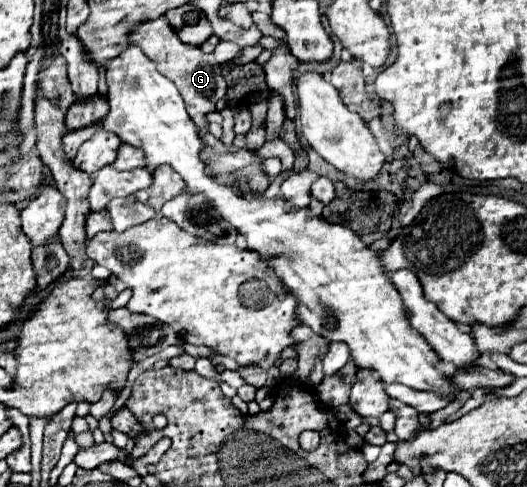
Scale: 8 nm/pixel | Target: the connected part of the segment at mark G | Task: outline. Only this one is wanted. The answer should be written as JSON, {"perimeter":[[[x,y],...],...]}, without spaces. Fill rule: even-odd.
{"perimeter":[[[165,17],[141,23],[141,27],[137,27],[137,31],[129,39],[131,39],[133,45],[139,45],[143,49],[143,53],[151,61],[157,63],[157,69],[159,69],[161,75],[165,75],[167,79],[171,79],[177,85],[179,93],[185,99],[185,107],[187,107],[189,117],[193,119],[193,123],[201,131],[205,131],[209,127],[205,115],[211,113],[211,111],[215,111],[217,101],[221,97],[225,97],[225,93],[227,93],[227,83],[221,77],[221,67],[215,61],[213,53],[207,55],[199,47],[189,47],[189,45],[181,43],[177,39],[177,33],[169,27],[169,23],[167,23]]]}

